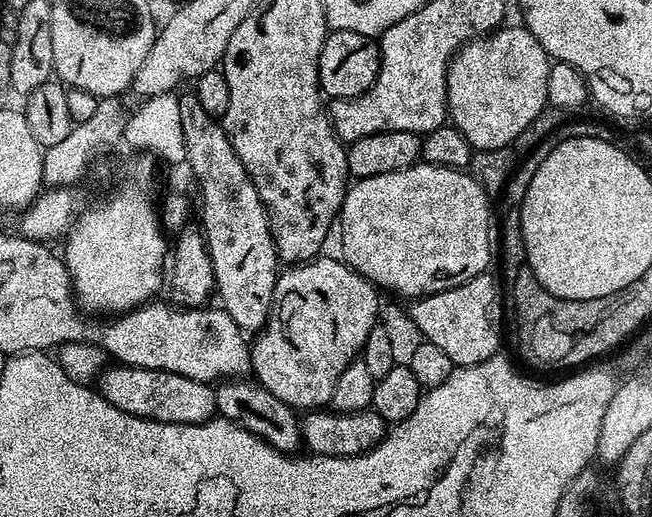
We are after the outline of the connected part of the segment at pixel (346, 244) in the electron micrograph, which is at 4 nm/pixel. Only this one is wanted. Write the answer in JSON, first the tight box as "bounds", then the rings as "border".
{"bounds":[338,162,494,298],"border":[[[417,162],[411,168],[378,174],[374,178],[356,180],[344,194],[344,201],[338,217],[340,248],[344,251],[342,259],[358,275],[371,280],[377,289],[389,288],[390,291],[397,292],[400,296],[408,296],[407,298],[429,296],[430,294],[438,294],[442,290],[450,290],[454,286],[462,286],[466,282],[470,282],[470,278],[485,275],[489,271],[488,263],[492,260],[492,252],[494,256],[494,220],[492,224],[492,208],[488,205],[488,200],[490,200],[489,193],[485,192],[484,187],[467,171],[458,168],[443,168],[423,162]]]}

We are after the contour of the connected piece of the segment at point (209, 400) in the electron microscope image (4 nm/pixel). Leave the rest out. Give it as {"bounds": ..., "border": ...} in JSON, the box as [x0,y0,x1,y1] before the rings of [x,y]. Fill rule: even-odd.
{"bounds":[98,366,216,424],"border":[[[108,366],[99,377],[98,391],[106,398],[106,402],[118,406],[118,410],[158,422],[199,424],[202,418],[213,415],[216,406],[216,389],[212,384],[203,384],[194,378],[182,378],[182,374],[166,370]]]}

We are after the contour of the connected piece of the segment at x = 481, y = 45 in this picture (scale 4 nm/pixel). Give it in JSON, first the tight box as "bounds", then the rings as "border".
{"bounds":[448,27,552,150],"border":[[[508,27],[468,41],[448,63],[448,120],[476,150],[515,145],[515,140],[549,107],[546,78],[552,64],[548,52],[528,28]]]}

